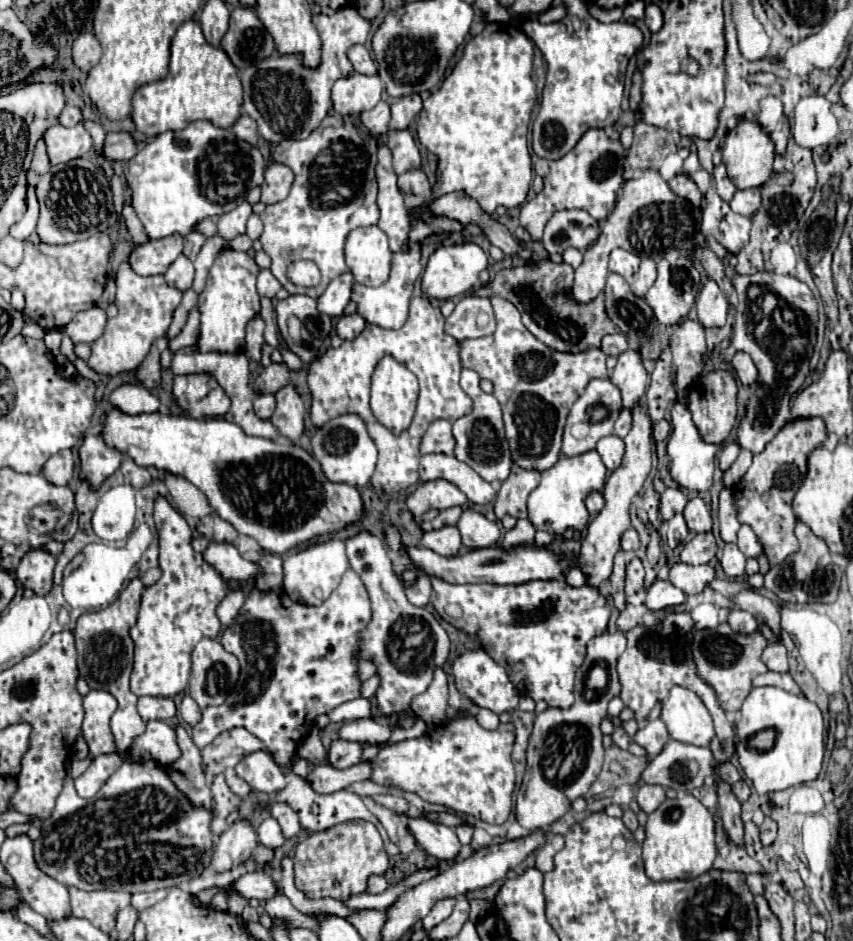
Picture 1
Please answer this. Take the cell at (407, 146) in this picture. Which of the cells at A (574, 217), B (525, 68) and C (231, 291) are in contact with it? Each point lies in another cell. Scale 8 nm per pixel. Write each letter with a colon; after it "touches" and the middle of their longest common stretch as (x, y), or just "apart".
A: apart
B: touches (417, 142)
C: apart

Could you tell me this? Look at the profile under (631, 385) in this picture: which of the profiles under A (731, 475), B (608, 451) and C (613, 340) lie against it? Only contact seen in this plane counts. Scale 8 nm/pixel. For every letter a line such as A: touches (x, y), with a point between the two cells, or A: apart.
A: apart
B: apart
C: touches (623, 351)

